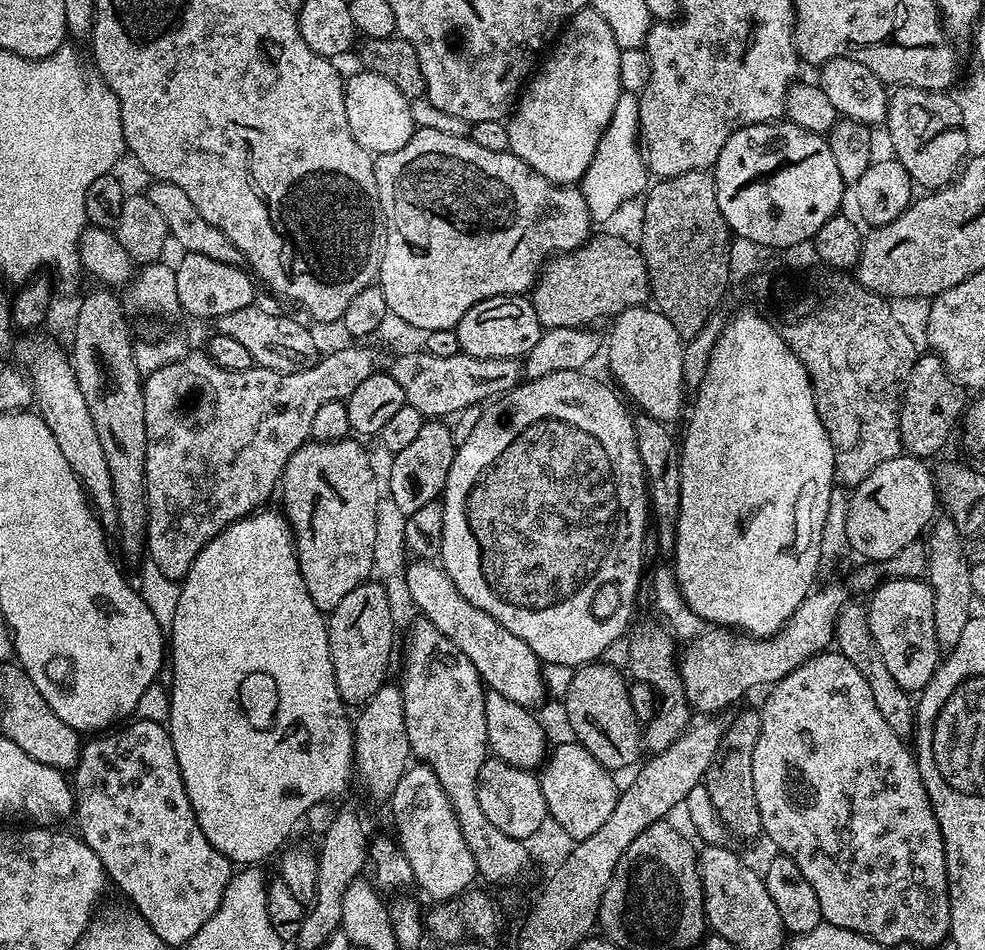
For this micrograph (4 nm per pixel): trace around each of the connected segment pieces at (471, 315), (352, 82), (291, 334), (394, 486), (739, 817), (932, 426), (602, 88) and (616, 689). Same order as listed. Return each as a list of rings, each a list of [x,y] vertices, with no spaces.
[[[527,295],[495,296],[489,300],[478,302],[462,314],[454,331],[458,334],[458,342],[463,355],[474,358],[523,358],[527,352],[534,350],[541,334],[538,314],[534,314],[534,306]]]
[[[359,71],[352,77],[349,75],[344,82],[346,122],[350,122],[350,134],[354,134],[354,142],[373,154],[402,150],[417,129],[411,114],[411,103],[404,97],[402,90],[398,90],[394,82],[382,78],[382,74]]]
[[[255,303],[242,310],[233,310],[231,314],[222,314],[214,321],[215,331],[235,338],[240,345],[246,346],[253,365],[279,372],[298,372],[302,368],[314,366],[318,359],[316,340],[304,324],[291,320],[288,316],[279,316],[276,312],[267,312]]]
[[[428,418],[425,419],[422,430],[418,430],[414,442],[410,442],[406,450],[391,457],[388,480],[386,476],[386,492],[387,495],[388,492],[392,495],[392,504],[401,512],[401,517],[412,516],[414,510],[426,506],[426,502],[437,499],[443,493],[450,466],[456,457],[456,449],[451,427],[443,419]]]
[[[759,711],[740,712],[732,721],[729,719],[724,729],[724,739],[721,740],[716,757],[710,762],[702,781],[702,785],[709,792],[718,820],[732,836],[741,836],[744,840],[752,840],[756,835],[759,837],[762,832],[762,818],[758,814],[758,802],[754,798],[752,774],[754,742],[758,740],[759,729]]]
[[[935,354],[917,355],[914,366],[904,381],[900,405],[900,447],[907,455],[927,458],[948,444],[952,431],[957,431],[966,407],[966,389],[944,368]]]
[[[590,6],[574,14],[561,31],[554,47],[547,53],[548,61],[546,56],[515,101],[514,111],[507,117],[506,123],[510,134],[508,151],[522,158],[522,162],[538,170],[538,174],[542,174],[542,178],[550,182],[569,186],[579,185],[590,166],[591,159],[594,158],[599,139],[611,120],[614,106],[617,105],[622,91],[618,78],[620,50],[618,42],[614,42],[614,33],[611,32],[610,26],[606,26],[602,14],[598,14]]]
[[[607,662],[582,664],[573,671],[570,686],[562,697],[568,724],[576,735],[573,736],[575,743],[590,750],[597,762],[609,770],[631,769],[641,759],[642,753],[642,721],[631,706],[629,681],[620,671],[619,667]]]

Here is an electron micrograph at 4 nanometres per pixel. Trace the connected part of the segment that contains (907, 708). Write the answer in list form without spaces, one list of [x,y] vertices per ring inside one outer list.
[[[845,603],[836,619],[836,635],[834,637],[835,651],[841,652],[850,663],[866,678],[866,686],[870,686],[870,694],[874,694],[874,706],[882,713],[882,718],[901,738],[913,735],[916,726],[916,704],[913,697],[894,682],[890,670],[886,670],[886,662],[882,662],[882,654],[878,650],[878,642],[874,642],[874,634],[870,634],[870,622],[868,621],[868,609],[863,603]]]

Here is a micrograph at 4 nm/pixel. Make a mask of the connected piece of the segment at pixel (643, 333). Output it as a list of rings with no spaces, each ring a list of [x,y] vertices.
[[[641,306],[618,313],[611,324],[608,336],[606,332],[608,368],[612,371],[613,378],[624,387],[623,395],[633,405],[636,403],[643,415],[672,422],[686,408],[686,389],[682,374],[685,341],[678,330],[674,330],[674,322],[670,322],[670,318],[666,318],[655,307]]]

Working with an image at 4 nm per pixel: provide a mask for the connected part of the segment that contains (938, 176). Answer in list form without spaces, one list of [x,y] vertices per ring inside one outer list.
[[[896,86],[891,89],[888,98],[888,119],[886,121],[886,129],[888,128],[888,140],[892,143],[891,155],[906,170],[906,174],[912,180],[913,185],[924,187],[924,190],[935,190],[938,188],[947,188],[953,180],[956,179],[962,165],[965,163],[966,157],[969,155],[967,148],[966,134],[963,132],[962,114],[955,99],[948,97],[947,91],[931,92],[925,88],[910,88],[907,86]]]

